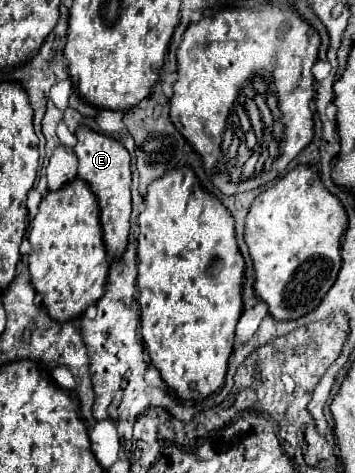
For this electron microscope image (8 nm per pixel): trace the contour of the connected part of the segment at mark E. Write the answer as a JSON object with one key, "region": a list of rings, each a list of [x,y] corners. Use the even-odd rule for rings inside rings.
{"region":[[[83,124],[77,128],[75,138],[77,138],[77,144],[75,144],[73,152],[79,160],[77,176],[81,176],[89,184],[89,188],[93,190],[93,194],[99,200],[101,226],[103,226],[103,238],[107,244],[107,254],[109,254],[109,258],[115,258],[125,250],[127,236],[129,236],[129,214],[131,214],[129,152],[125,150],[125,146],[119,140],[105,136],[103,132],[97,132]]]}

